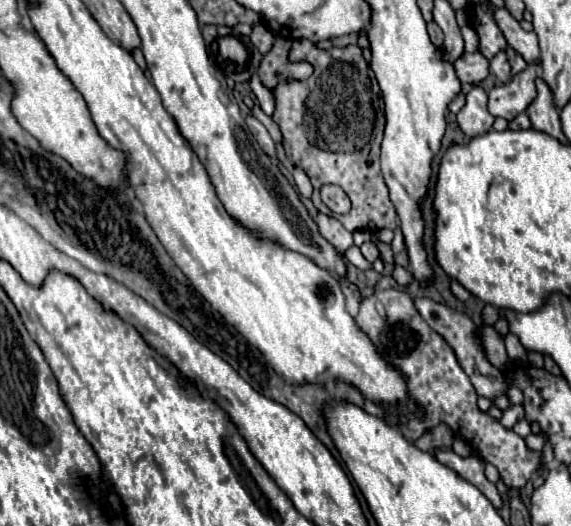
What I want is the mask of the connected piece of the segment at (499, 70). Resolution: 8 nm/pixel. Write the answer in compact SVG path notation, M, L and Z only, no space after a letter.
M497 52L497 54L493 56L493 60L489 62L489 66L491 66L491 72L493 72L499 80L507 82L507 80L511 78L509 62L507 62L507 52Z

